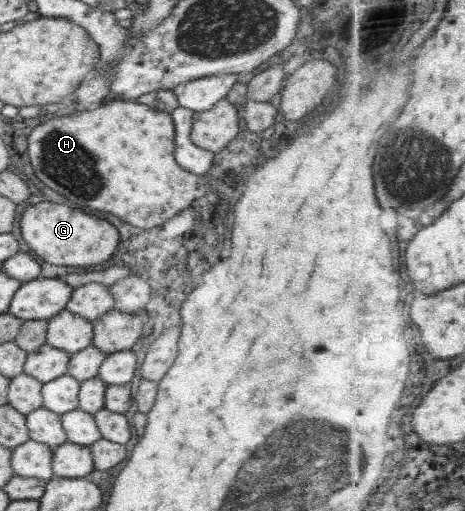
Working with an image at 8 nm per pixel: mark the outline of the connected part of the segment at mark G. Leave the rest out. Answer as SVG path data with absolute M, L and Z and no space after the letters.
M38 202L24 210L22 220L22 238L40 258L50 264L60 266L92 266L106 262L116 246L118 246L118 230L100 218L84 214L80 210L72 210L64 204L56 202Z

